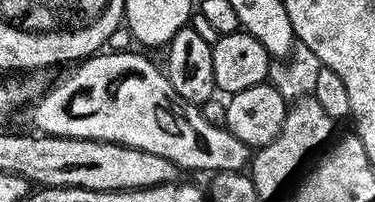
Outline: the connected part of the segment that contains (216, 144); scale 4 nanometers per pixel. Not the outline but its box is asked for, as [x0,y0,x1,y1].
[32,50,252,174]

